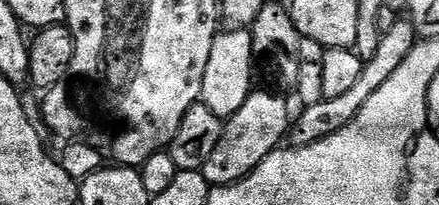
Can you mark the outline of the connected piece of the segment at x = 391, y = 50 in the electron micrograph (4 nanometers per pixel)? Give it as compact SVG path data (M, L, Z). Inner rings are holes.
M398 18L395 26L391 26L391 30L381 33L379 47L375 49L375 58L364 61L359 82L355 82L352 90L347 90L347 94L343 94L340 98L320 100L310 108L302 107L298 116L296 113L289 129L288 143L293 143L290 145L294 149L315 146L315 142L323 142L327 138L331 138L331 134L346 128L357 117L359 110L363 110L363 106L367 106L367 98L371 98L371 94L375 94L375 90L379 90L379 86L383 86L383 82L387 82L387 78L391 78L391 74L395 74L395 70L399 70L399 66L403 66L407 54L411 54L411 50L418 43L419 37L413 24L408 18Z

